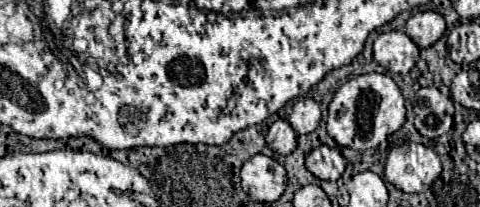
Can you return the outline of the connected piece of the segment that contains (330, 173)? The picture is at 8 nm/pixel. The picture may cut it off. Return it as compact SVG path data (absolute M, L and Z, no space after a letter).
M319 145L307 153L305 165L319 179L339 179L345 171L345 157L337 149Z

